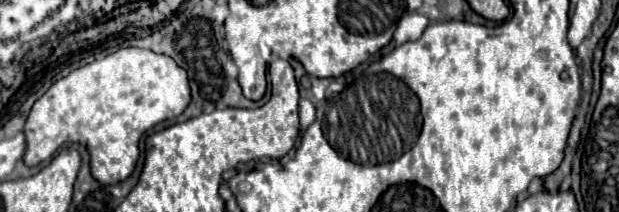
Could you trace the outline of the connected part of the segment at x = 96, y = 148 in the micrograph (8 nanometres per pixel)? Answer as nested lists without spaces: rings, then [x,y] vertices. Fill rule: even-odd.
[[[120,49],[100,61],[88,63],[76,71],[72,71],[68,77],[56,81],[32,107],[26,125],[24,135],[28,141],[24,163],[28,167],[34,167],[46,159],[50,159],[58,147],[64,143],[82,143],[90,151],[90,165],[92,175],[102,185],[116,185],[130,177],[134,171],[138,157],[140,157],[140,139],[146,131],[156,127],[158,123],[176,119],[184,113],[184,109],[190,103],[190,83],[188,75],[172,57],[158,55],[150,49]]]

